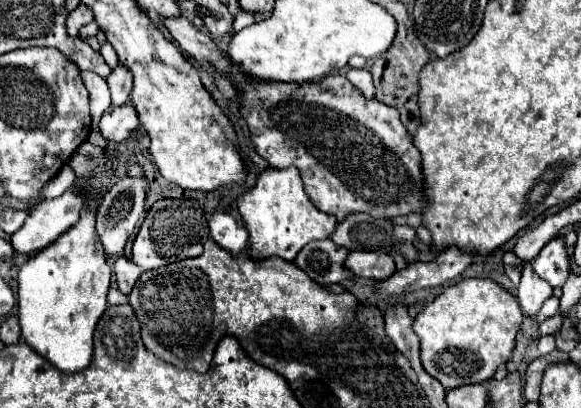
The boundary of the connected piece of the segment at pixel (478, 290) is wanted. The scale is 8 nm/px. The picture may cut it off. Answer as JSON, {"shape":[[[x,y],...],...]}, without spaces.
{"shape":[[[463,279],[447,287],[413,319],[413,331],[421,341],[421,363],[447,391],[489,381],[513,357],[521,319],[521,307],[509,291],[491,279]]]}

